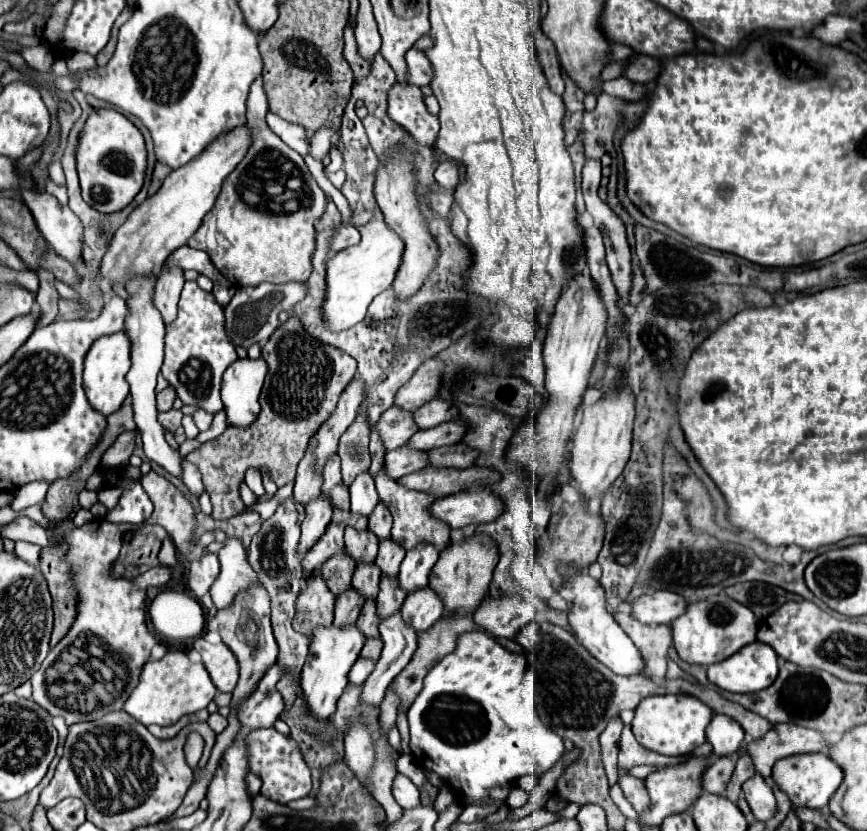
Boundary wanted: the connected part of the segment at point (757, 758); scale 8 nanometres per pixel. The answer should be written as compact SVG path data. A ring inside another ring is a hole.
M776 723L760 739L746 741L744 747L736 755L746 751L748 757L752 759L752 763L756 765L756 771L766 781L770 781L772 765L778 759L788 757L788 755L798 755L798 753L826 751L826 749L828 749L828 745L818 731L804 729L804 727L792 725L792 723Z

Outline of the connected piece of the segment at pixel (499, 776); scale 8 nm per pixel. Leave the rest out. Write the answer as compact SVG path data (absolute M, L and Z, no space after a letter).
M472 631L472 633L460 635L456 649L454 649L450 655L446 655L436 667L430 669L430 673L428 673L426 679L424 679L422 691L418 693L418 697L414 699L414 703L410 705L410 711L408 711L408 723L410 723L410 749L412 749L412 757L416 759L416 763L418 763L420 767L424 767L424 769L430 769L430 771L438 773L444 781L448 781L448 785L450 785L456 793L460 793L460 795L466 797L466 799L484 803L486 799L490 799L490 789L494 789L494 787L508 787L508 789L510 789L510 793L508 793L508 797L506 797L508 807L512 807L512 809L522 807L522 805L526 803L526 799L528 799L528 793L522 793L522 791L518 789L518 785L516 785L518 779L524 777L524 775L530 775L530 773L542 775L542 773L548 771L548 769L562 757L562 753L564 753L564 743L562 743L562 739L556 735L556 731L552 731L548 725L544 725L544 723L540 721L538 711L536 711L536 703L532 701L532 705L524 705L522 699L518 697L518 691L516 691L516 689L518 689L518 685L522 683L526 671L528 671L526 657L524 657L524 655L518 655L518 653L506 651L506 649L504 649L502 645L498 645L490 635L474 633L474 631Z

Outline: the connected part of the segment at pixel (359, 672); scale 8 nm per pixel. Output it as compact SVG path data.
M358 657L358 661L354 663L352 671L350 671L350 681L354 683L364 683L368 679L368 675L374 671L376 661L374 659L366 659L366 657Z

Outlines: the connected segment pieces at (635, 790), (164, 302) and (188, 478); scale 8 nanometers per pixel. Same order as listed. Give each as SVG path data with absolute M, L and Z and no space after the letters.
M620 769L618 781L620 781L620 787L624 791L624 797L632 803L632 807L636 809L636 813L642 813L648 807L648 791L646 791L644 781L626 775L624 769Z
M162 267L162 275L156 281L154 305L160 311L164 323L172 323L172 319L176 319L176 307L184 281L184 271L180 267Z
M184 461L184 475L182 475L182 481L184 485L190 489L192 495L200 497L204 493L204 485L202 485L202 479L200 479L200 471L196 469L196 465L192 463L186 463Z

